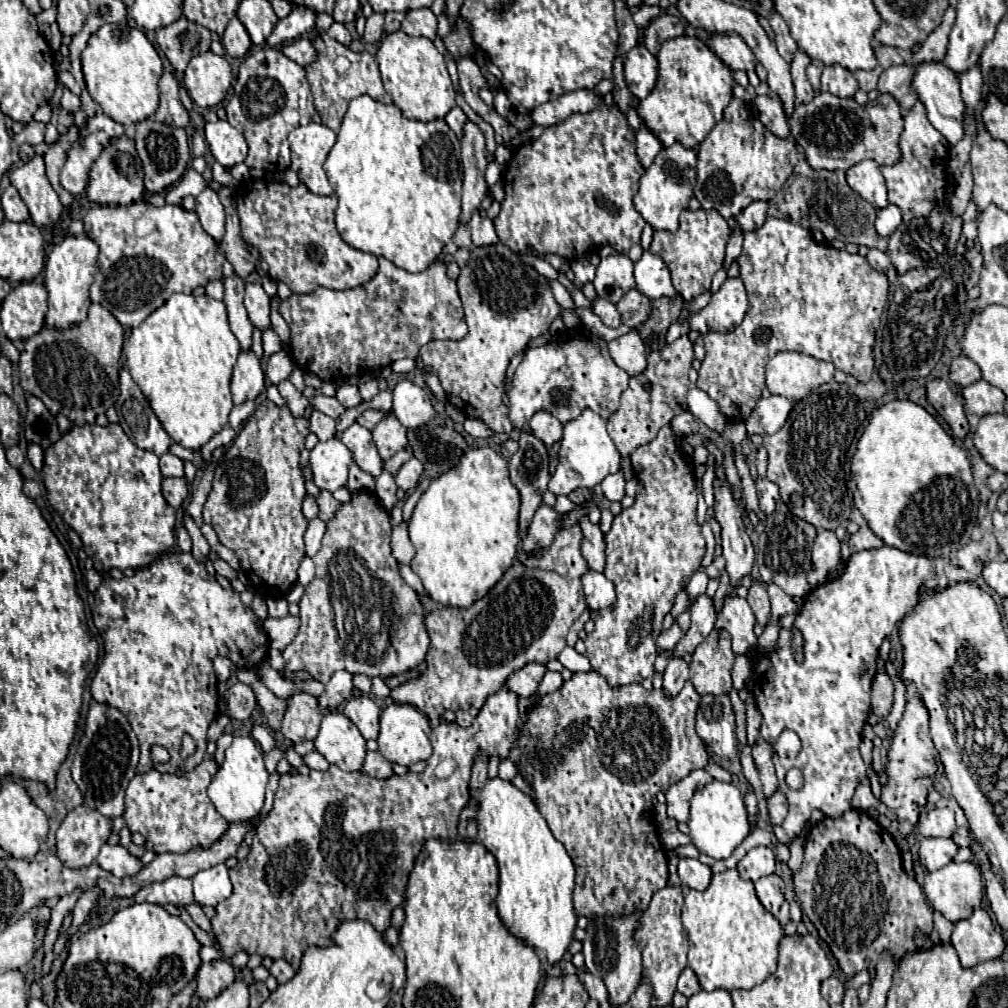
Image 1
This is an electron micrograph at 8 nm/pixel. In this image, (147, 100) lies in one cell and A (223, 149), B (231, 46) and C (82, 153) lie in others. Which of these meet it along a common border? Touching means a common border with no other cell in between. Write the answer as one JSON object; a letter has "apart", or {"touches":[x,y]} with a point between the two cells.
{"A":"apart","B":"apart","C":{"touches":[111,118]}}

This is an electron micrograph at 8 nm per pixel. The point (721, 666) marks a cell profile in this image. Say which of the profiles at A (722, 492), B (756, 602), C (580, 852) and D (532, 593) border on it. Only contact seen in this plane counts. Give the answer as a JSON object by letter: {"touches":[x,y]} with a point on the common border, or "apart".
{"A":"apart","B":"apart","C":{"touches":[694,687]},"D":"apart"}

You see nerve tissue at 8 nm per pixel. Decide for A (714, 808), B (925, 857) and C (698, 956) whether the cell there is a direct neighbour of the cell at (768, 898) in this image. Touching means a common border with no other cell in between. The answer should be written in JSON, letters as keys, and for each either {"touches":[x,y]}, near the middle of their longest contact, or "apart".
{"A":"apart","B":"apart","C":{"touches":[761,902]}}

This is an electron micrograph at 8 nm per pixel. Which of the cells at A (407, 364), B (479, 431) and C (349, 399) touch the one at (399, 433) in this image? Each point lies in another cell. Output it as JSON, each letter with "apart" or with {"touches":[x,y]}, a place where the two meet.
{"A":"apart","B":"apart","C":"apart"}

